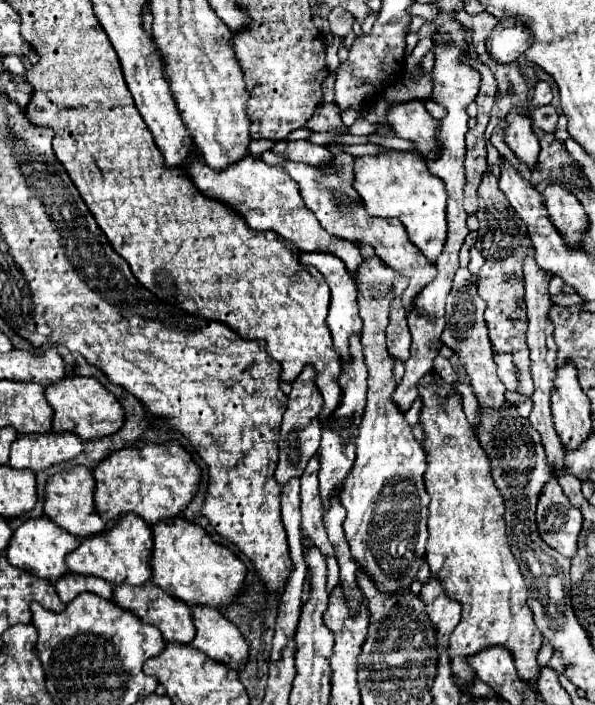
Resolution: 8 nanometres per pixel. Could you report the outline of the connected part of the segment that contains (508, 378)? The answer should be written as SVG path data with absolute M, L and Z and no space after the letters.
M495 354L495 364L497 364L497 376L505 384L505 388L507 390L515 390L519 380L515 378L515 372L513 372L511 354Z

